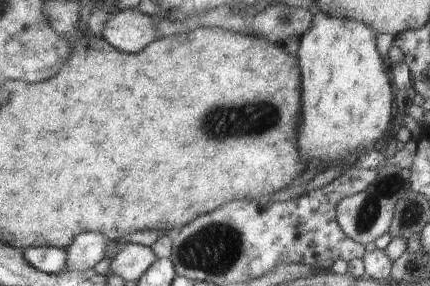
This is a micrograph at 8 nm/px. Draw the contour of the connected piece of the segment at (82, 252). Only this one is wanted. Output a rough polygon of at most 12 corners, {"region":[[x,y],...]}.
{"region":[[79,233],[66,248],[66,270],[89,270],[110,243],[102,233]]}

